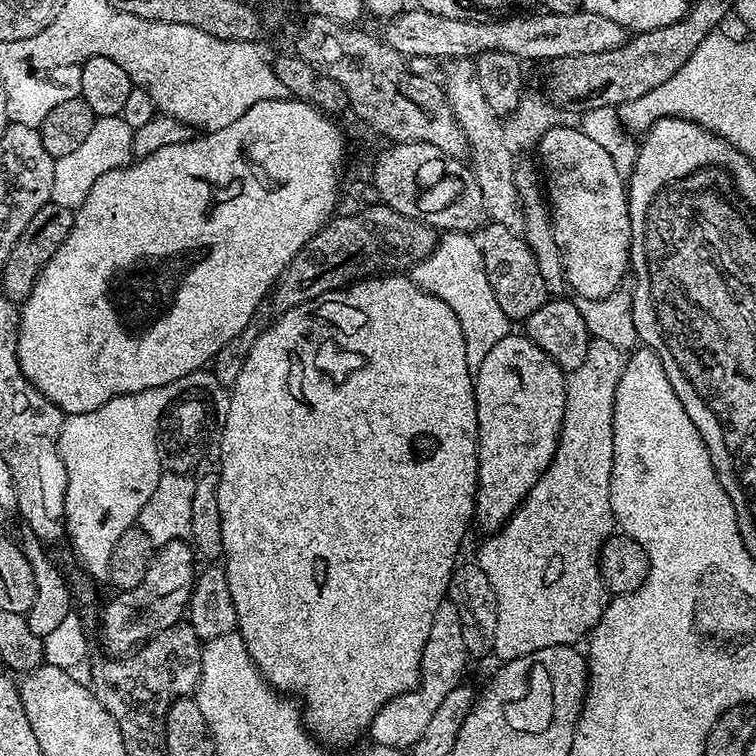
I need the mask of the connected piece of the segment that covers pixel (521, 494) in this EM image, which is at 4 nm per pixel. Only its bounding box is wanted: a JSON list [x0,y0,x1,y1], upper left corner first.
[474,334,566,534]

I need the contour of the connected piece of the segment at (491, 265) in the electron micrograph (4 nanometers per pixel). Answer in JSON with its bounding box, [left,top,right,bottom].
[478,223,550,322]

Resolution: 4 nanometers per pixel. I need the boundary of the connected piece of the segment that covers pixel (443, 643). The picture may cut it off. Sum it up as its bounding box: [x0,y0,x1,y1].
[371,599,470,750]

